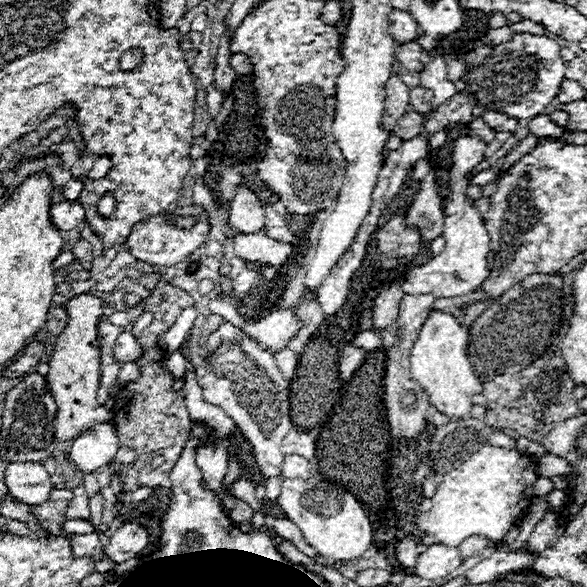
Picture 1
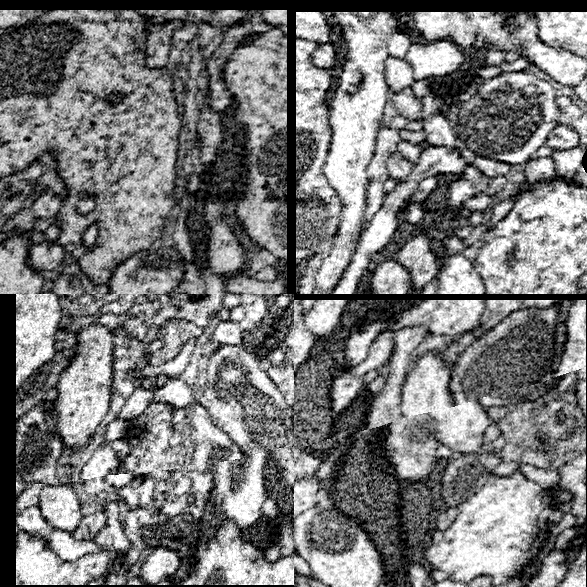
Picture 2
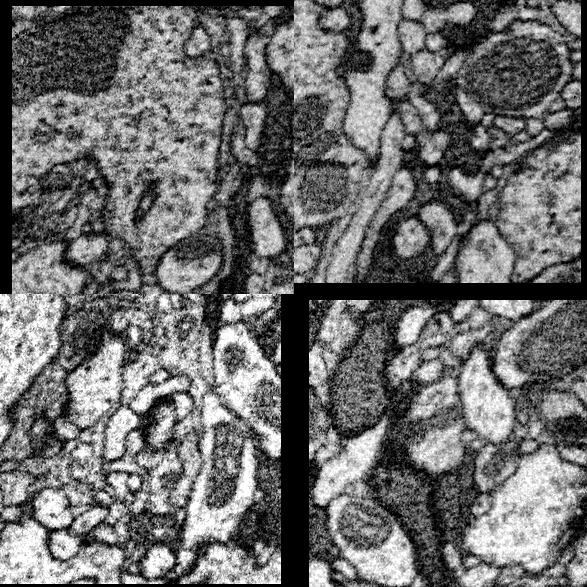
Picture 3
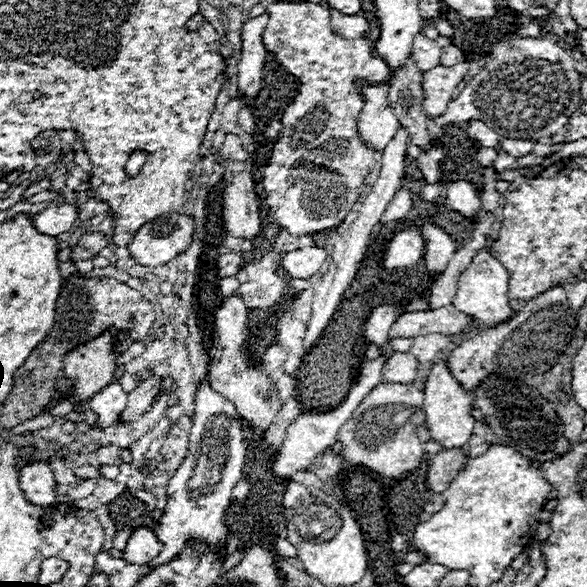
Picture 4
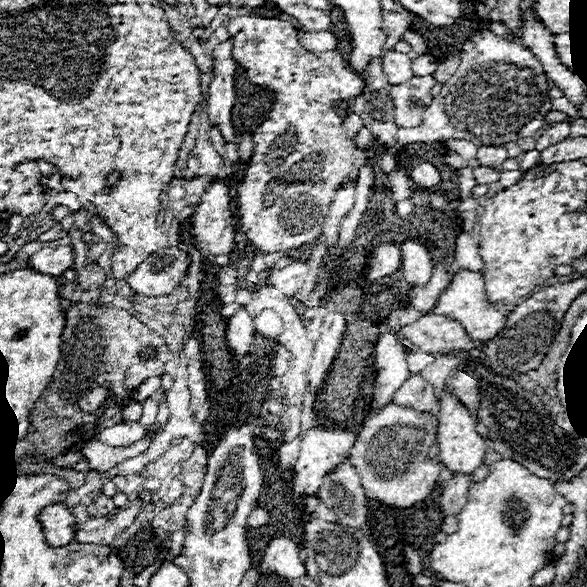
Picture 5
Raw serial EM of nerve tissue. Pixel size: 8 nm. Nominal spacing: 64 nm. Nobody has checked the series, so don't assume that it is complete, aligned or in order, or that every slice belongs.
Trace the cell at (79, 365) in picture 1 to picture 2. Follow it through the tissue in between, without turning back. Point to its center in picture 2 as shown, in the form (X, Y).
(84, 392)

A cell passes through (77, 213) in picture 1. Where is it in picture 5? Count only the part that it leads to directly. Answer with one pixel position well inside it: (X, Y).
(52, 261)

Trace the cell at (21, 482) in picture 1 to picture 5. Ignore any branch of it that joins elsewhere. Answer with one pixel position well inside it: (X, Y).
(59, 526)

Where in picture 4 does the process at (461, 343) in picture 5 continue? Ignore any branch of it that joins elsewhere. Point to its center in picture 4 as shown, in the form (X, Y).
(447, 320)

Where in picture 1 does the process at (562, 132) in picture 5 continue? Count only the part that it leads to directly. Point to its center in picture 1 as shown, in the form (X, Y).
(571, 90)

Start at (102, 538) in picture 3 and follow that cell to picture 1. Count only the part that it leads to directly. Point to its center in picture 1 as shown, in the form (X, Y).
(79, 509)

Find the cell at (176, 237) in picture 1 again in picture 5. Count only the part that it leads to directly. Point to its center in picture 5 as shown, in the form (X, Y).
(162, 272)

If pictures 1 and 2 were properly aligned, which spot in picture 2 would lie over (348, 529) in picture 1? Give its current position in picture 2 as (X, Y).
(359, 561)

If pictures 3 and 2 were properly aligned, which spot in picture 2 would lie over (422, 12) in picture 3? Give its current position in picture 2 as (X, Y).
(409, 55)

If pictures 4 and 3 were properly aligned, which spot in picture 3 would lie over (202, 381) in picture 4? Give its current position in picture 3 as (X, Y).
(211, 394)

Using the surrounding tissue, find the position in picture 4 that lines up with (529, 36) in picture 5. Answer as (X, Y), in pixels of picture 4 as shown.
(561, 31)

